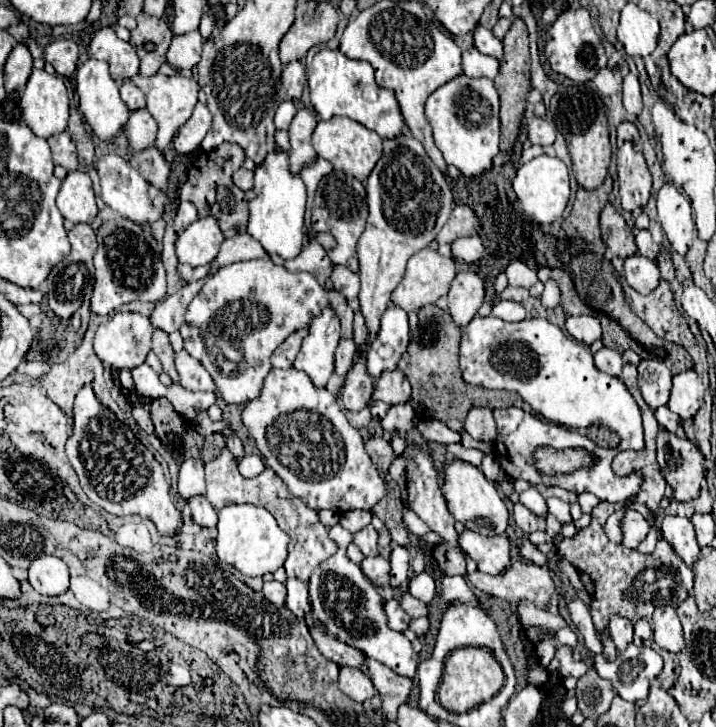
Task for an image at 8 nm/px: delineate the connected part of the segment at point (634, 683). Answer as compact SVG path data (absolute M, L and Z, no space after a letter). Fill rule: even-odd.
M630 643L614 661L596 655L594 665L602 677L612 681L622 699L642 703L648 697L650 683L660 675L664 661L652 647L636 647Z

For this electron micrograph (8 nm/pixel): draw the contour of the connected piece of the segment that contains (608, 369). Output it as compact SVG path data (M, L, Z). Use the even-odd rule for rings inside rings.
M602 347L598 353L594 353L594 361L596 361L596 367L612 377L620 377L622 373L622 355L616 351L616 349L608 349L608 347Z

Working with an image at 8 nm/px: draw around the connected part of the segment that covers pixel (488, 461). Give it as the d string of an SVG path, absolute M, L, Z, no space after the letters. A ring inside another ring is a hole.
M486 455L486 457L484 457L484 461L482 461L482 473L484 473L486 479L492 481L492 483L502 483L504 477L506 477L506 475L502 473L502 467L498 465L498 461L496 461L494 455Z

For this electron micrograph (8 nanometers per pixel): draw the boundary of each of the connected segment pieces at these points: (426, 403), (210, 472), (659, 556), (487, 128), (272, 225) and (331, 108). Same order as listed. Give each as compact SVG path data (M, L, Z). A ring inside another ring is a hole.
M436 305L424 307L418 311L418 337L410 341L406 359L408 365L402 371L406 379L412 385L412 397L410 405L416 411L416 417L420 421L438 419L444 425L448 425L452 431L460 431L464 427L466 413L472 407L524 407L526 403L520 399L520 395L510 391L486 391L476 385L470 385L462 379L460 367L458 367L458 345L460 345L460 327L452 321L448 311L438 309Z
M224 447L220 451L218 457L214 457L212 461L208 461L204 465L206 471L206 499L210 501L210 505L220 511L226 505L240 505L240 503L254 503L254 505L262 505L264 509L268 509L274 519L278 521L278 525L290 535L290 543L288 543L288 559L284 563L286 575L288 577L296 577L300 581L308 581L312 571L330 555L336 553L336 543L328 537L328 527L322 525L322 521L318 519L318 513L312 511L308 505L304 505L302 501L298 501L298 497L294 497L288 489L286 483L270 469L266 467L264 473L260 473L254 479L246 479L238 473L238 461L236 457L230 453L228 447Z
M598 503L592 511L590 525L580 529L574 537L562 539L562 543L558 545L560 555L566 557L580 571L580 579L592 597L590 613L596 629L606 633L612 615L620 615L636 623L638 619L650 621L652 609L658 603L678 607L688 597L694 579L692 569L662 539L658 539L658 545L652 555L642 555L636 549L626 549L620 543L612 543L604 533L604 523L620 507L622 503Z
M458 75L452 81L438 87L428 99L426 99L426 119L432 125L432 135L436 147L442 151L448 165L454 165L462 171L464 177L478 177L484 171L492 167L492 159L499 154L500 143L500 119L499 95L494 82L488 78L471 79L466 75ZM472 97L482 99L484 109L480 113L480 123L474 123L472 127L466 127L466 121L458 115L458 111L476 111L472 107Z
M272 153L264 159L264 163L254 171L254 193L256 197L250 201L250 219L246 233L252 235L268 255L280 255L282 259L294 259L300 254L302 241L306 235L304 229L304 209L306 209L306 187L300 179L300 175L292 175L288 169L288 153Z
M320 49L310 67L308 67L308 85L310 99L320 119L330 119L332 115L350 117L364 127L376 131L382 139L398 137L404 129L402 113L398 109L398 101L390 89L382 89L374 81L374 69L368 61L352 61L340 51Z

